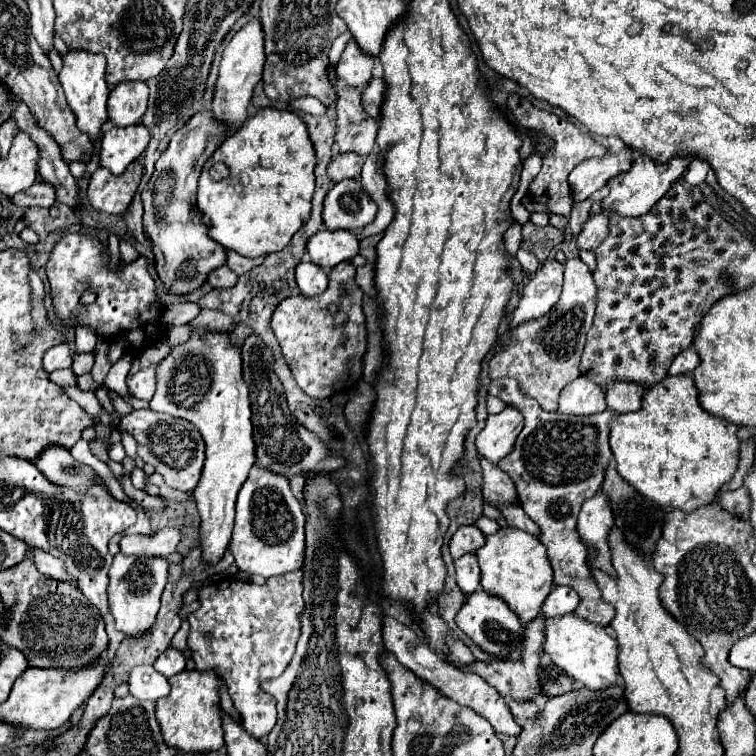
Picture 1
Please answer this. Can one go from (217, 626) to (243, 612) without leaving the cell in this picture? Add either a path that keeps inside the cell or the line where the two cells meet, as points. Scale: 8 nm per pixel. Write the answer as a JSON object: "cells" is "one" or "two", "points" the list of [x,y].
{"cells":"one","points":[[225,627],[229,618]]}

